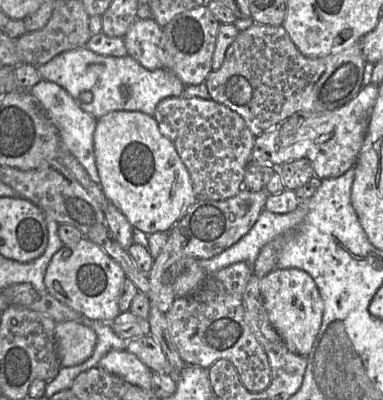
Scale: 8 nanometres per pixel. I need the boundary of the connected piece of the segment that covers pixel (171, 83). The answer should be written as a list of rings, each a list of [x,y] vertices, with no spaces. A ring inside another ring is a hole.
[[[85,46],[64,51],[36,68],[42,79],[61,86],[77,102],[82,92],[90,91],[92,101],[88,104],[78,102],[78,105],[95,119],[114,111],[141,112],[154,117],[156,106],[162,99],[181,96],[185,87],[175,74],[164,68],[148,70],[129,55],[104,56]],[[122,88],[128,88],[131,94],[128,100],[122,98]]]

